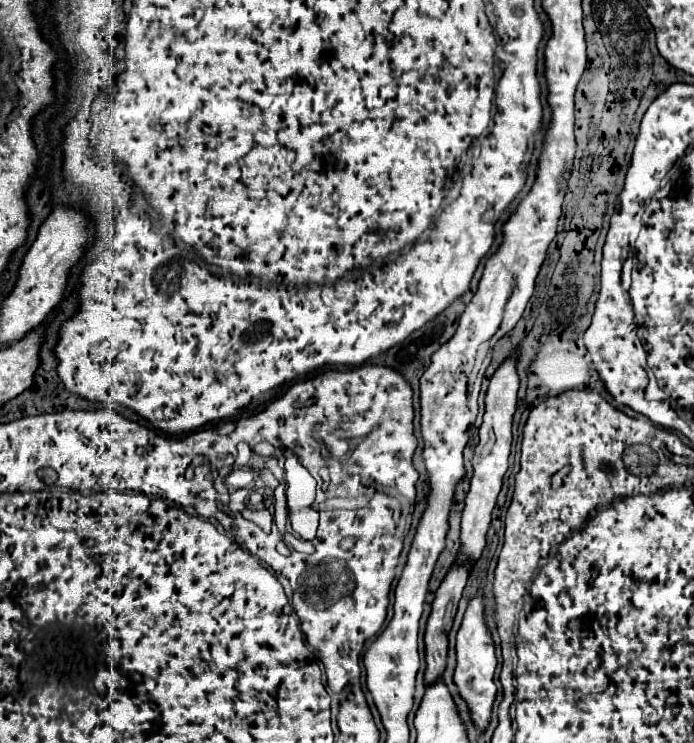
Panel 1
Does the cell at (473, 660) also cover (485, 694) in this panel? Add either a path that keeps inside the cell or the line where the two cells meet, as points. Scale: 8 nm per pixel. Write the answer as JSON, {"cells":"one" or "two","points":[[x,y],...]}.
{"cells":"one","points":[[481,680],[489,692]]}

